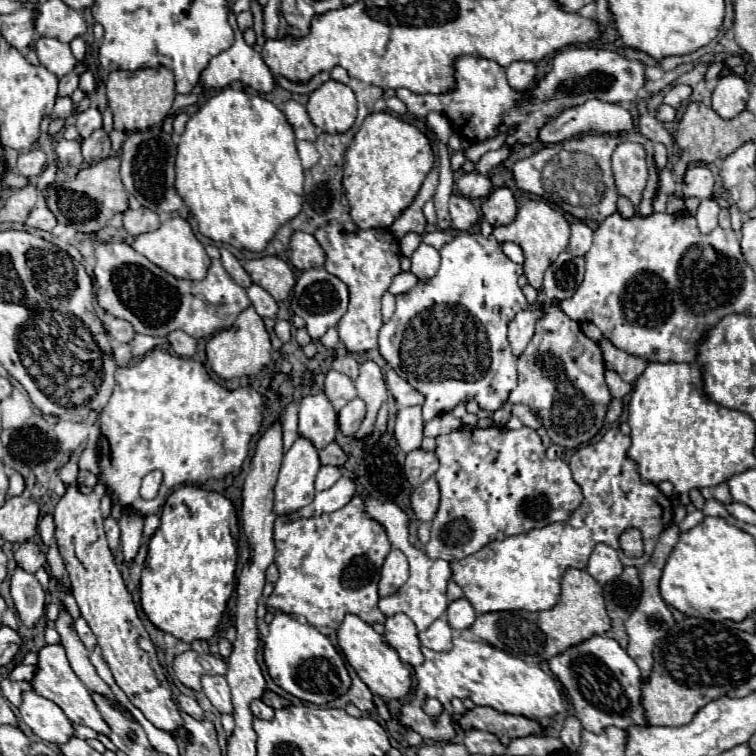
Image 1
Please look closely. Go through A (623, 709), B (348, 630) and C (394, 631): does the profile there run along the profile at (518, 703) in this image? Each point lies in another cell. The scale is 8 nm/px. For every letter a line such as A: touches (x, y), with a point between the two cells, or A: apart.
A: touches (556, 679)
B: touches (413, 680)
C: touches (423, 658)

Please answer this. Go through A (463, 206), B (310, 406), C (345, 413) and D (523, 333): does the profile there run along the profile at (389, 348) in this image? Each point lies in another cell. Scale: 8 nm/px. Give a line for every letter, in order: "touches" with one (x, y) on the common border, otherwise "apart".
A: touches (463, 231)
B: apart
C: apart
D: touches (507, 335)

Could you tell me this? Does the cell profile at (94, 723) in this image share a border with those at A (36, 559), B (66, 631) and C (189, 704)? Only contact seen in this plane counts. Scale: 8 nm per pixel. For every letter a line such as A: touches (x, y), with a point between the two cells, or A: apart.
A: apart
B: touches (73, 669)
C: apart

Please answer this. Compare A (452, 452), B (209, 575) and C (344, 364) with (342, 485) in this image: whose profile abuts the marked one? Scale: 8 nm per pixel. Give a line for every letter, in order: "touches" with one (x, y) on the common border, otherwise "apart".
A: apart
B: apart
C: apart

